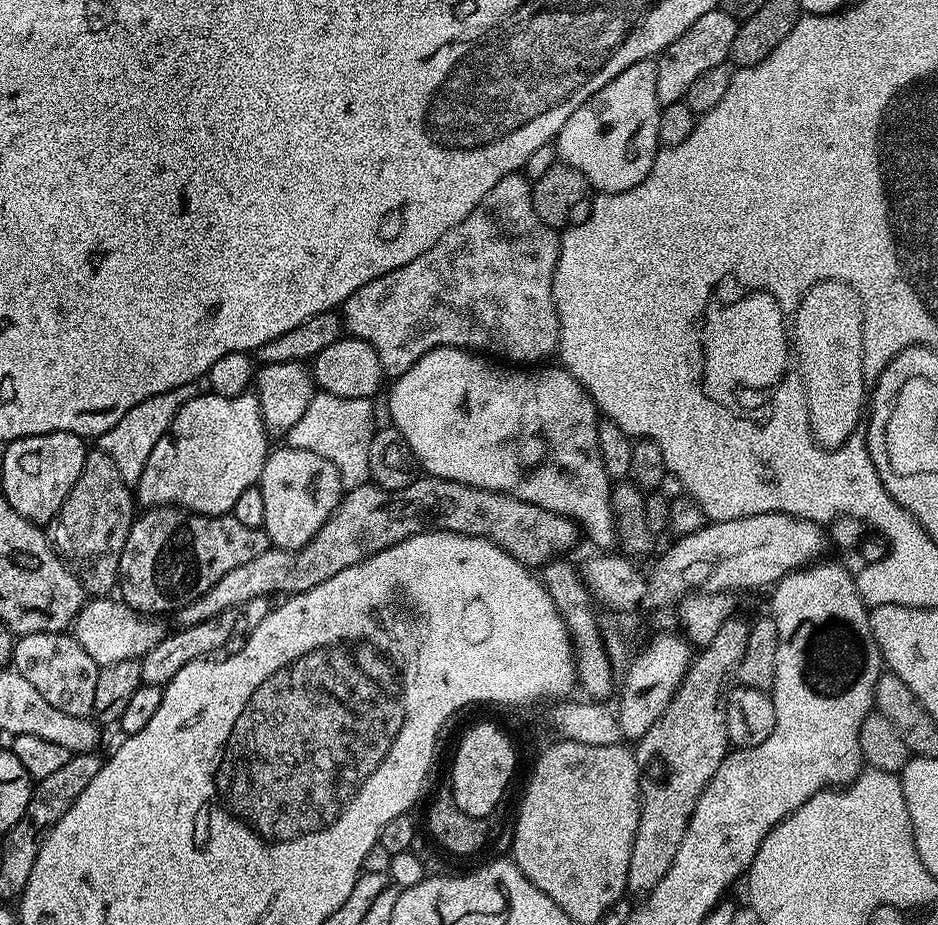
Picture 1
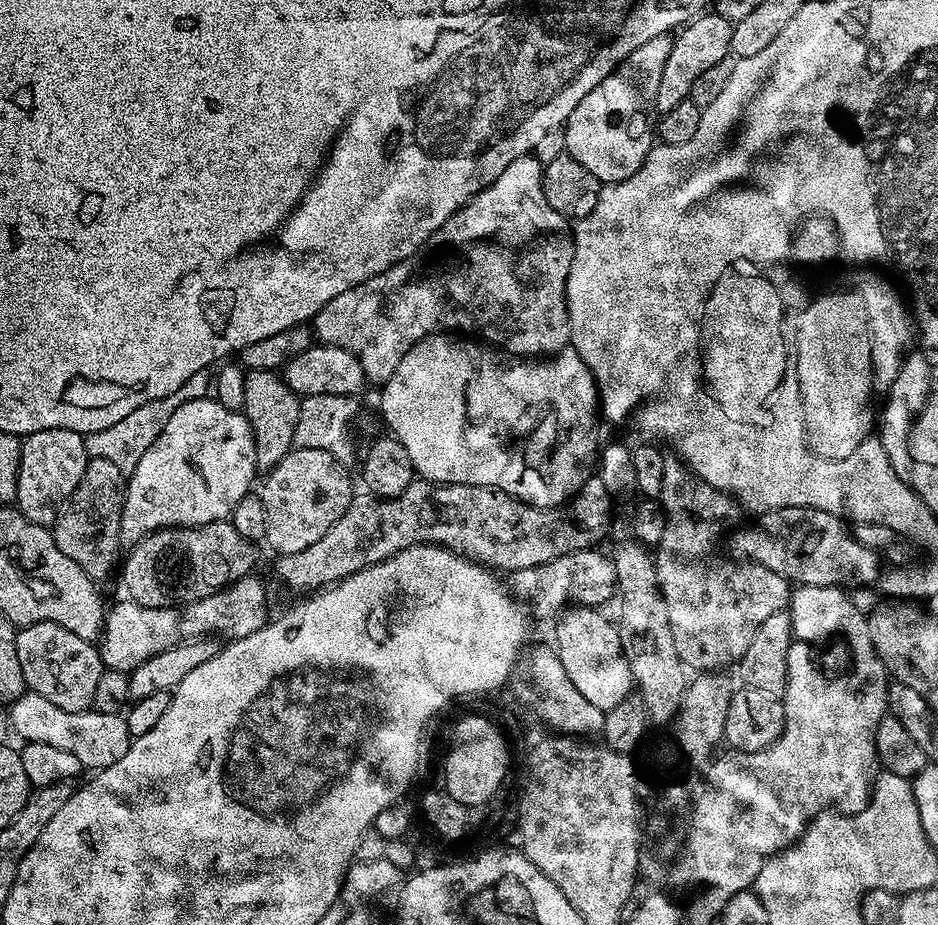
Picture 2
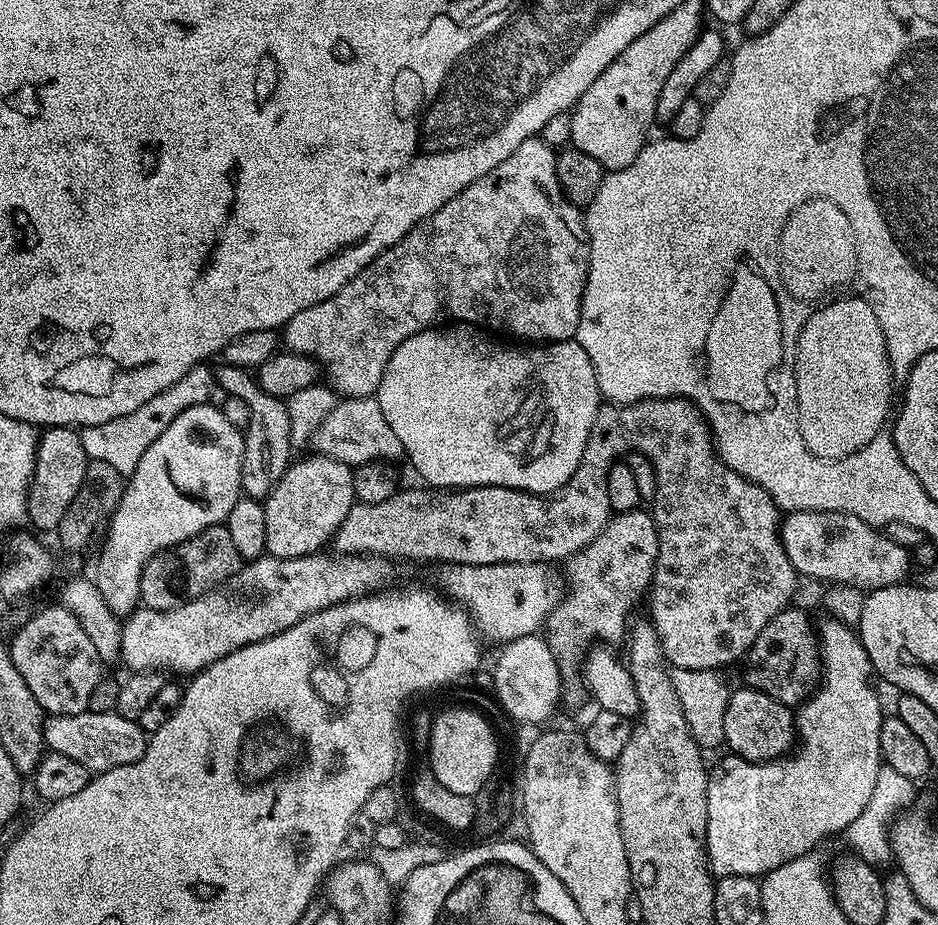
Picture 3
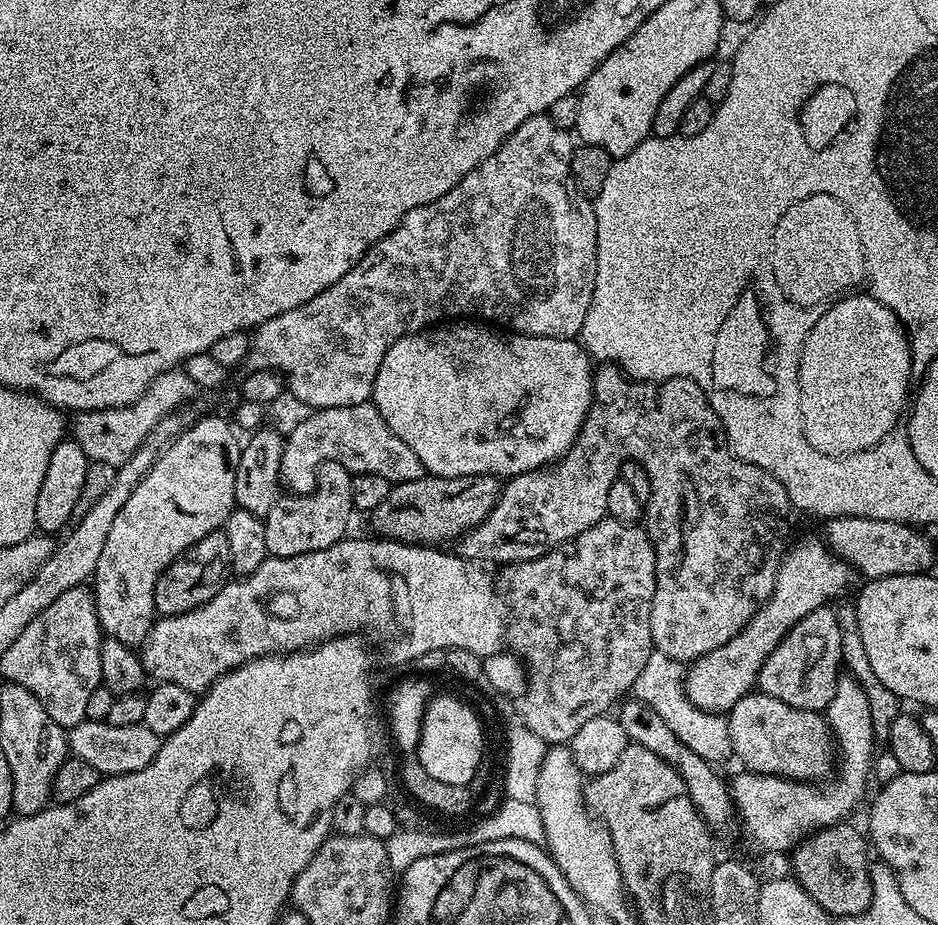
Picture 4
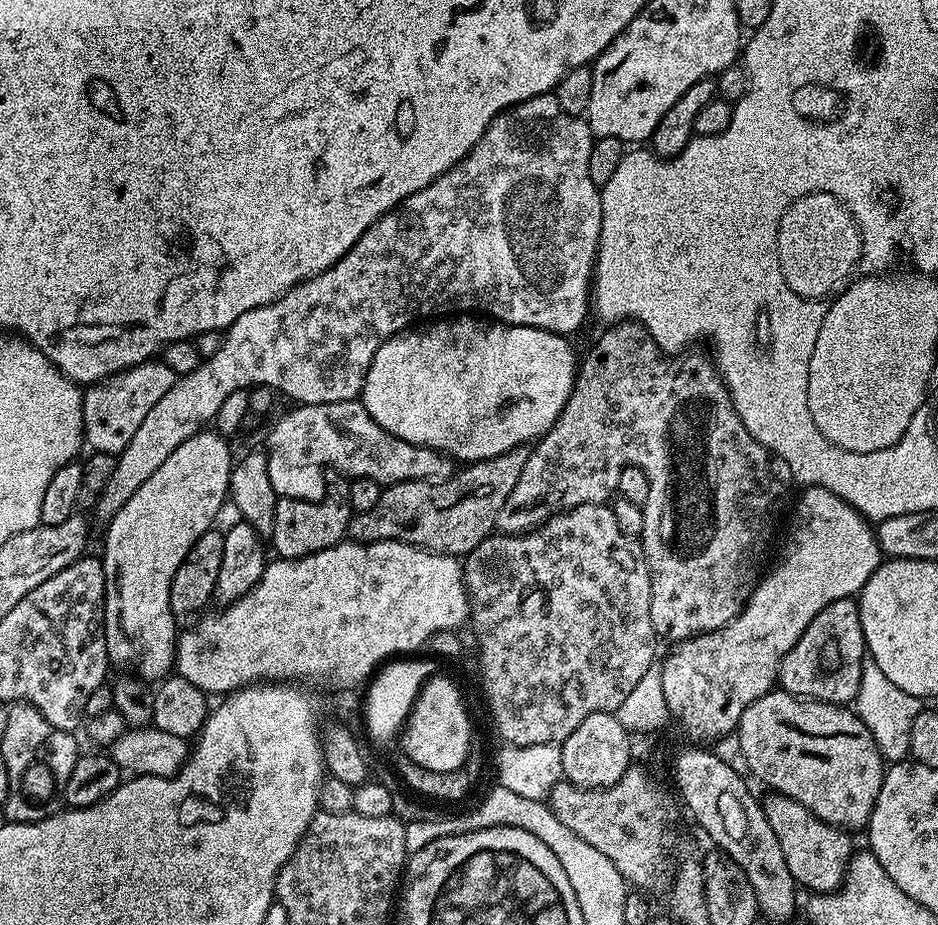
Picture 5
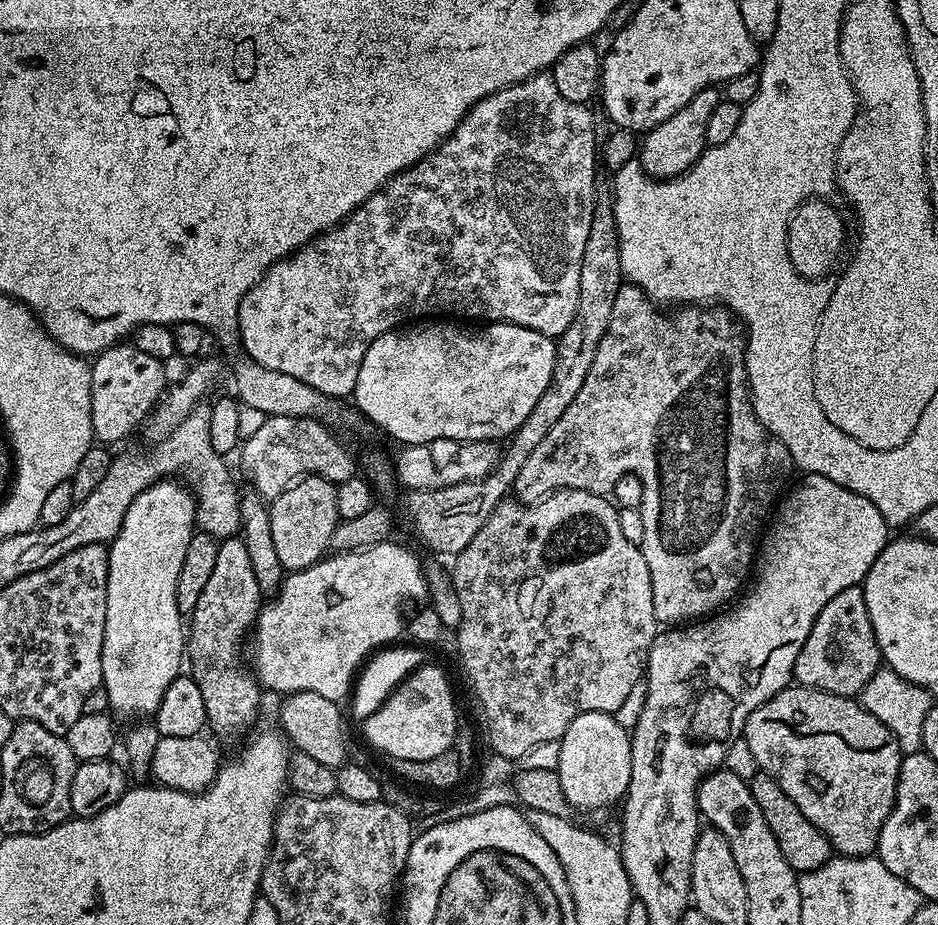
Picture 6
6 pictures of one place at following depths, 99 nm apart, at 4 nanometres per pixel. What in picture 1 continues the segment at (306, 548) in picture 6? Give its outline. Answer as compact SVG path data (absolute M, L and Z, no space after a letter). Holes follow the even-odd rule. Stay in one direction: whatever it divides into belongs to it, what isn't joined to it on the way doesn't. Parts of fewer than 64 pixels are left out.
M281 446L277 452L276 449L269 451L258 486L262 490L264 513L266 513L263 529L268 535L268 543L273 548L286 550L298 550L306 546L306 542L310 542L314 534L318 534L318 530L322 530L324 523L332 517L334 510L340 505L340 497L346 491L338 474L338 466L334 466L334 462L329 462L311 450L298 450L287 446Z

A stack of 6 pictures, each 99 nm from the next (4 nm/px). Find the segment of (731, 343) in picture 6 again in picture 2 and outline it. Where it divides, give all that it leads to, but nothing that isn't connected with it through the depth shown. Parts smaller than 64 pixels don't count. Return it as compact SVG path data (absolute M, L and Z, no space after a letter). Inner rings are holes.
M665 459L662 494L658 499L664 509L666 530L662 530L660 543L655 545L654 559L660 593L666 602L666 611L670 613L670 630L674 633L678 658L689 669L697 668L695 671L700 674L727 669L727 664L735 665L742 654L746 654L750 642L754 642L754 634L758 634L758 626L762 626L766 618L787 609L794 591L793 585L782 578L782 574L774 574L774 570L768 570L761 564L741 562L736 558L715 560L712 557L716 543L720 539L723 541L741 523L742 509L727 492L698 478L683 460ZM596 474L589 475L565 508L535 508L490 486L433 484L419 478L389 500L363 495L353 495L342 518L318 542L306 546L306 550L298 550L298 554L275 557L276 576L282 583L305 592L331 586L366 566L374 566L419 544L439 544L467 560L511 574L526 570L526 566L542 566L542 562L550 562L577 548L595 545L595 540L604 540L606 536L604 515L609 501Z

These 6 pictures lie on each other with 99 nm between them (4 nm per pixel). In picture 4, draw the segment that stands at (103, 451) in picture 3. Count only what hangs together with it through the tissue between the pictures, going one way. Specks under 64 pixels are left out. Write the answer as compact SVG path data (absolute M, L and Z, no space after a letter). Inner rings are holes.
M182 368L164 371L150 384L147 391L139 396L134 403L124 404L122 407L103 408L102 410L80 412L75 415L73 439L76 439L83 453L89 461L105 462L106 465L120 467L132 457L155 431L160 421L167 415L173 415L184 402L188 401L198 389L190 376Z

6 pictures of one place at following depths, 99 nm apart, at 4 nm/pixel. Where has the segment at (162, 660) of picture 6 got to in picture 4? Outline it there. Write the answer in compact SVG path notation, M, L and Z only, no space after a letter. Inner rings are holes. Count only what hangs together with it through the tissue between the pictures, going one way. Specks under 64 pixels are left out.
M204 416L193 424L191 421L184 431L165 447L168 449L165 452L163 449L157 455L152 469L144 475L142 482L138 482L134 494L126 498L126 506L118 510L118 518L114 518L110 534L106 534L106 546L98 557L94 577L96 613L100 631L104 636L113 636L118 638L118 642L129 646L143 645L157 615L154 606L154 586L160 575L186 549L206 538L206 534L223 529L228 516L236 507L234 474L242 444L239 439L236 441L237 433L233 425L229 421L228 424L220 416Z

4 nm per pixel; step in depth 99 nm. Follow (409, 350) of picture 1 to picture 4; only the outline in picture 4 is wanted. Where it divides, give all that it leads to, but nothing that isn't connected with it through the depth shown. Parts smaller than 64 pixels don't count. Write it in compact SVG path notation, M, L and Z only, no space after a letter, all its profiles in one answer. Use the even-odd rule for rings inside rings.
M547 114L526 118L514 134L502 142L502 146L486 162L482 162L454 190L442 194L434 202L426 206L418 206L410 210L399 222L396 229L386 238L382 238L370 250L366 250L364 257L334 286L322 290L310 302L290 310L286 314L278 314L266 322L262 322L251 333L251 344L248 350L246 364L251 371L274 370L286 378L287 391L294 394L294 398L302 398L309 409L337 408L338 406L358 406L367 404L372 399L374 378L378 374L378 366L382 366L382 358L386 358L386 350L398 342L398 338L411 336L413 332L423 332L429 326L435 326L449 318L475 318L480 322L487 322L492 326L509 324L513 333L521 336L545 336L546 338L579 337L582 322L586 322L586 310L590 310L590 302L594 294L594 278L596 277L596 251L598 250L598 222L593 201L577 187L572 177L571 160L574 149L574 136L569 129L559 128Z

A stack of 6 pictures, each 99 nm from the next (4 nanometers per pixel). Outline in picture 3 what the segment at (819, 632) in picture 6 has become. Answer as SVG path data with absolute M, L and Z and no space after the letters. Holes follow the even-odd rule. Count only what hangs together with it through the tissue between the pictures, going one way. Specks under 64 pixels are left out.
M797 606L783 608L766 626L762 634L754 638L746 657L744 668L747 687L756 688L762 694L772 696L778 702L799 706L816 691L822 675L822 661L818 632L814 620Z

